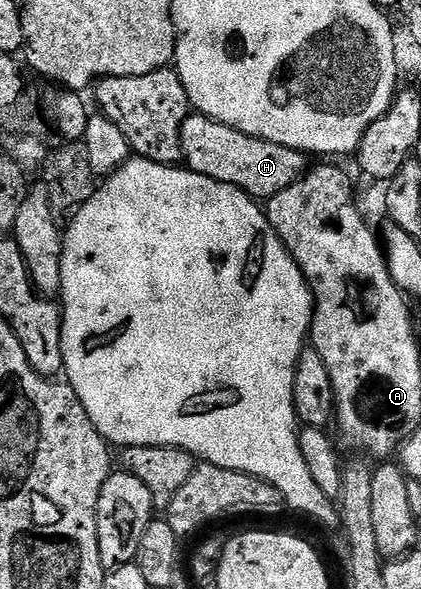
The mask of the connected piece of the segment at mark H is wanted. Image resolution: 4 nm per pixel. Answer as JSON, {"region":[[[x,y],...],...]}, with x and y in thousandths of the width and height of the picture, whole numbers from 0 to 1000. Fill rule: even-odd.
{"region":[[[466,192],[439,202],[428,221],[428,246],[447,289],[530,312],[558,314],[613,341],[637,341],[653,328],[682,321],[682,314],[710,307],[729,289],[727,258],[568,226],[546,214]]]}

